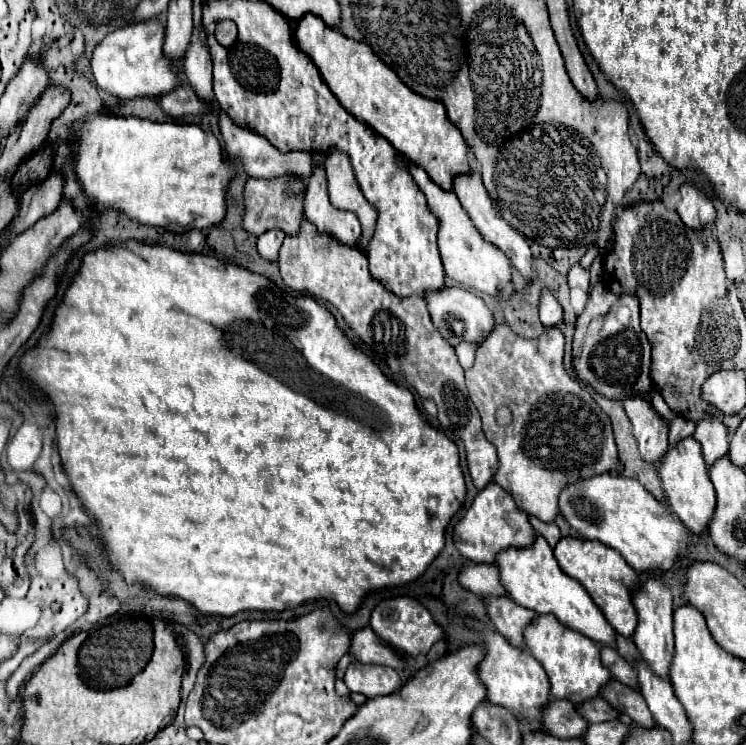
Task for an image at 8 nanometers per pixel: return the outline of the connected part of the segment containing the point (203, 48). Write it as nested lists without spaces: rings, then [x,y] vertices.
[[[195,25],[191,35],[191,45],[185,55],[185,73],[189,83],[197,93],[201,93],[203,99],[215,103],[215,95],[211,89],[211,57],[209,57],[209,45],[207,35],[201,25]]]

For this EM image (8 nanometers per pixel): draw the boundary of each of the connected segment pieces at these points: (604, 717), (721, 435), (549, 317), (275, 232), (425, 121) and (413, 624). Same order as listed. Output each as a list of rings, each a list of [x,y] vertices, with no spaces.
[[[593,699],[591,703],[583,703],[583,705],[577,705],[577,709],[581,711],[581,715],[585,715],[585,719],[589,719],[589,723],[603,723],[603,721],[609,721],[609,719],[617,719],[621,713],[611,707],[605,699]]]
[[[705,415],[705,419],[697,421],[697,429],[693,437],[699,441],[707,465],[715,463],[719,457],[727,455],[729,451],[729,431],[713,415]]]
[[[543,289],[541,299],[539,299],[539,319],[541,319],[541,323],[545,327],[553,327],[563,317],[561,311],[563,309],[561,309],[559,301],[547,289]]]
[[[269,229],[263,235],[259,235],[257,249],[265,259],[277,261],[277,253],[279,253],[279,247],[281,247],[283,239],[285,239],[285,233],[281,229]]]
[[[305,15],[295,25],[295,41],[299,49],[313,59],[333,95],[341,99],[341,105],[383,135],[397,153],[425,169],[441,189],[451,191],[455,177],[469,175],[469,147],[461,137],[461,131],[447,119],[445,107],[439,99],[425,99],[415,91],[409,91],[397,73],[381,63],[373,49],[365,43],[351,41],[337,29],[325,27],[325,23],[315,15]]]
[[[397,597],[397,599],[385,599],[381,601],[373,613],[371,613],[371,629],[391,647],[395,647],[397,651],[409,655],[409,657],[417,657],[417,655],[427,655],[429,649],[443,639],[443,629],[441,625],[437,625],[431,617],[431,613],[415,599],[411,597]]]

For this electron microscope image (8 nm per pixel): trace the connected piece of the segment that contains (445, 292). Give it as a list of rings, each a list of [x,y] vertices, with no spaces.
[[[445,287],[441,291],[429,291],[429,295],[425,295],[425,301],[427,301],[429,313],[431,313],[431,319],[437,327],[437,331],[453,347],[457,347],[463,341],[469,341],[469,343],[477,341],[477,345],[479,345],[495,329],[493,313],[483,303],[483,299],[463,287]]]

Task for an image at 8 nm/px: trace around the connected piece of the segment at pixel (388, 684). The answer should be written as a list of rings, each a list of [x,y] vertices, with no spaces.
[[[353,663],[345,673],[345,685],[353,693],[361,693],[371,699],[397,691],[401,687],[401,677],[399,671],[393,671],[391,667]]]

